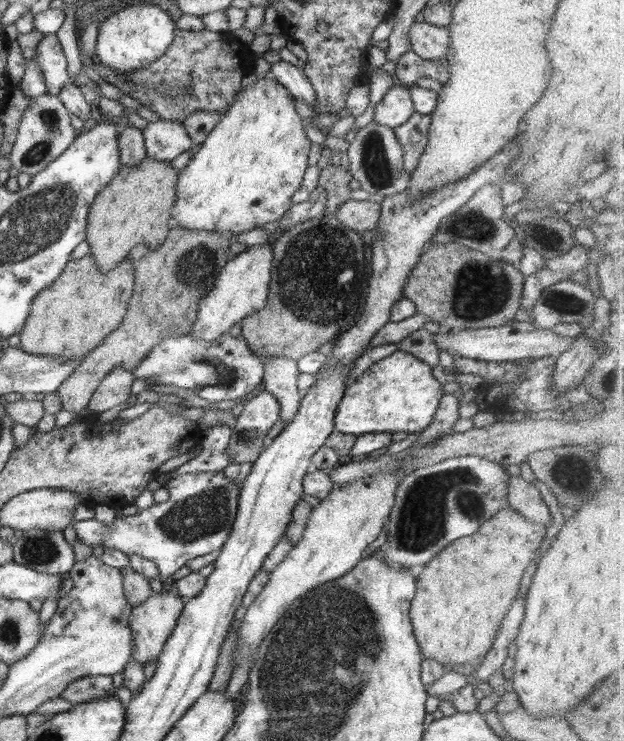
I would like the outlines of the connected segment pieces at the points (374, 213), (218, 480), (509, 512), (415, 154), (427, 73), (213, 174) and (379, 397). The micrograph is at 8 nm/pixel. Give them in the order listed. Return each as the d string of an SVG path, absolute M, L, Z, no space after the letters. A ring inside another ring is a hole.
M348 199L336 209L334 217L356 232L362 233L364 230L374 232L380 220L380 213L379 203Z
M224 471L185 473L176 475L167 483L169 498L155 503L134 514L118 515L109 527L93 520L74 521L78 540L92 548L101 544L121 553L144 557L154 562L160 570L161 582L172 587L172 575L188 561L218 551L224 546L230 534L233 518L237 514L239 486Z
M508 506L488 518L474 534L452 541L425 564L416 578L416 595L409 610L424 659L438 660L446 670L452 670L450 663L476 665L486 656L502 619L517 600L522 577L547 528Z
M415 112L401 125L394 128L394 135L403 148L404 168L410 174L418 166L420 156L425 152L431 118Z
M412 50L398 58L395 74L398 83L404 86L412 86L419 78L434 78L442 85L448 82L449 78L448 59L426 60Z
M270 73L263 78L250 76L250 79L245 81L240 91L236 93L234 102L222 113L218 124L216 124L209 136L205 138L204 142L197 149L196 154L192 156L192 160L179 172L179 178L176 184L176 200L174 201L172 213L170 214L172 225L186 229L230 232L232 233L232 238L236 238L238 233L264 226L267 222L279 220L280 217L286 214L286 211L292 206L292 195L302 186L305 170L308 167L308 154L310 154L310 146L312 144L306 136L304 120L302 120L300 114L296 111L292 96L293 94L278 79L271 76Z
M396 351L364 370L353 384L345 389L334 418L334 430L343 434L360 437L369 433L417 433L428 427L442 399L443 386L433 376L433 368L419 358L404 351Z

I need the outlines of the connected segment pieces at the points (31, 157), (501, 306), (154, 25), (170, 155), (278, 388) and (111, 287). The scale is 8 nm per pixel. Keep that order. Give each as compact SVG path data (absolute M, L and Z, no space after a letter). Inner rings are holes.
M46 93L35 96L28 103L26 113L22 114L14 146L7 158L11 166L17 168L20 173L24 172L34 176L44 170L65 150L68 150L79 133L72 126L70 111L64 106L58 95Z
M455 242L432 243L420 256L404 283L403 297L416 304L418 314L437 322L443 330L494 328L504 326L518 316L524 281L525 276L520 269L501 258L490 258L479 250Z
M156 3L124 4L106 17L97 29L94 57L118 73L130 73L166 53L172 45L176 30L174 20Z
M160 118L147 124L142 130L147 156L158 162L174 160L194 146L182 123Z
M274 356L261 359L264 365L263 384L266 391L278 400L280 418L287 423L293 418L303 398L298 386L300 372L297 360L286 356Z
M92 253L80 259L70 259L62 274L48 287L34 297L28 320L19 332L20 347L26 353L52 355L62 359L78 359L88 355L123 321L128 310L128 302L134 290L134 268L132 261L126 257L114 270L106 273L98 269Z

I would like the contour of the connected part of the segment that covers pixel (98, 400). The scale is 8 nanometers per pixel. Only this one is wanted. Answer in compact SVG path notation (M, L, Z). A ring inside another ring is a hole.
M120 367L108 372L96 388L87 408L96 415L124 404L130 397L135 379L132 372L124 371Z

